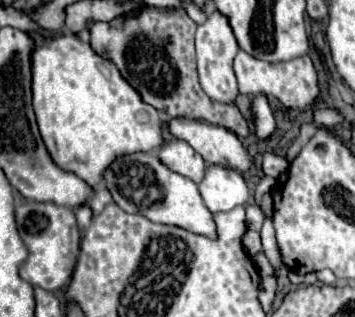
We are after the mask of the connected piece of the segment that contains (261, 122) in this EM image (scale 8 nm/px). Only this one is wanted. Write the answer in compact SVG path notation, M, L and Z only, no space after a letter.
M257 96L253 100L253 112L255 112L255 132L261 140L267 140L275 132L277 126L275 126L275 118L265 96Z

